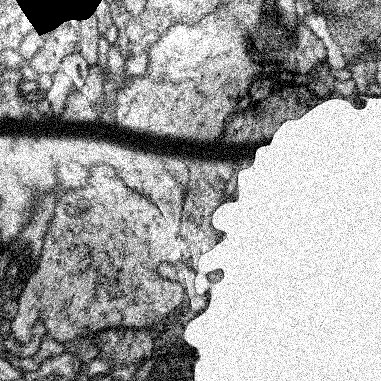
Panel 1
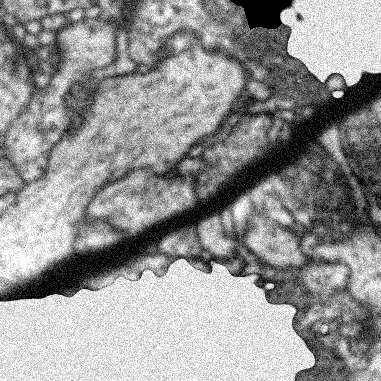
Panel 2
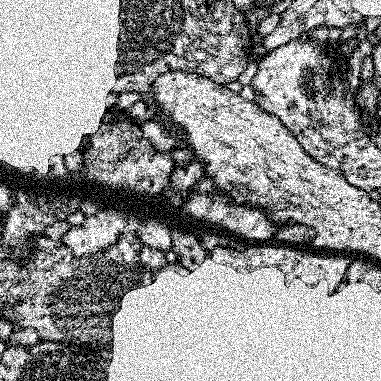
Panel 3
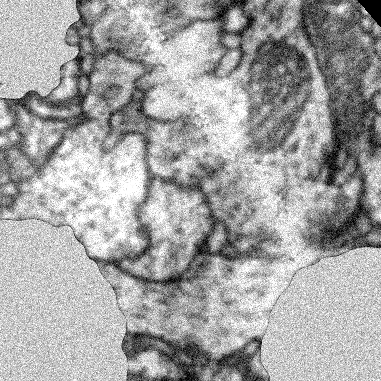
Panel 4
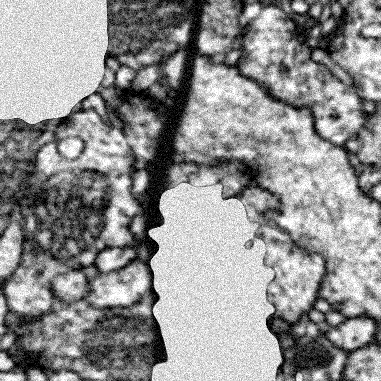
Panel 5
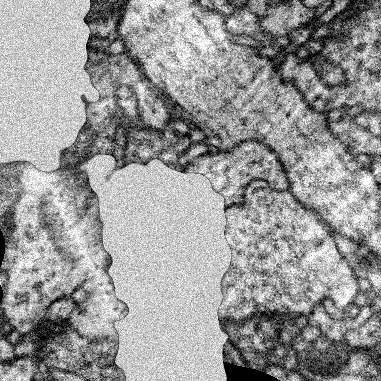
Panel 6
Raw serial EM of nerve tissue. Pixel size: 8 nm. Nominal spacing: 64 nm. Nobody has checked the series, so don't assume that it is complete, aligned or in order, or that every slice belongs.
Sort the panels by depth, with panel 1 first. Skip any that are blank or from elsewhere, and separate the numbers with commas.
1, 6, 4, 2, 5, 3

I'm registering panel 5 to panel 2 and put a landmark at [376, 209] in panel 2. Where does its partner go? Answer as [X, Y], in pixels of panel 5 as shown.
[12, 224]

